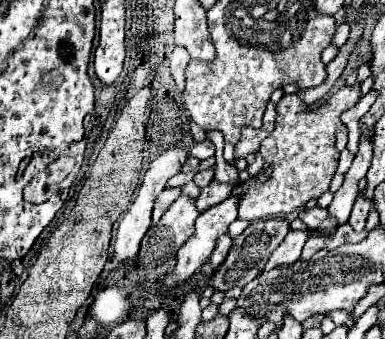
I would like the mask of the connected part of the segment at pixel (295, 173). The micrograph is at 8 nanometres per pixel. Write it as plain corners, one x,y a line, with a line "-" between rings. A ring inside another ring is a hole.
361,81
355,85
343,85
317,109
305,107
297,95
283,95
283,99
277,103
275,129
261,141
259,147
265,167
271,167
271,177
263,185
257,185
253,179
249,179
233,189
233,193
243,195
239,203
239,219
251,221
287,215
301,209
309,199
317,199
321,193
325,193
337,171
339,153
335,151
335,135
345,127
341,113
355,107
359,99

